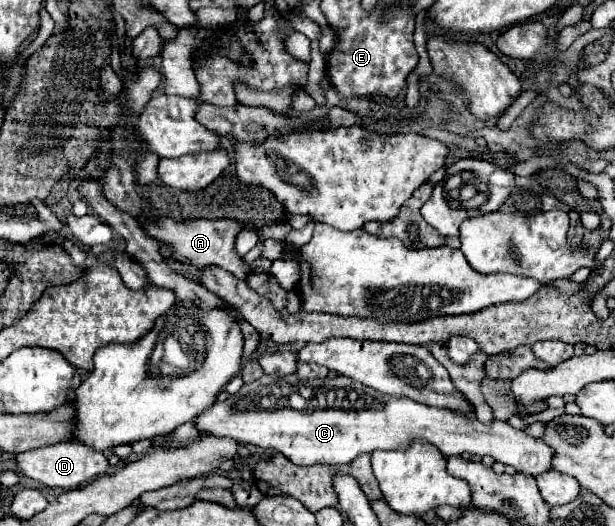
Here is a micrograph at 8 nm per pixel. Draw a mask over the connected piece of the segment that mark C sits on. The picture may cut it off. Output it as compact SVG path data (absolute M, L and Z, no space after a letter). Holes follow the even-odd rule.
M261 376L251 384L243 384L243 388L237 394L227 396L227 400L215 402L211 410L195 420L195 428L201 434L277 450L297 466L349 464L359 454L409 448L415 440L429 442L443 456L459 456L463 452L469 452L471 456L491 456L529 476L549 470L553 458L553 450L543 444L543 440L531 438L523 430L513 430L507 422L495 420L491 426L485 426L479 420L467 422L451 410L423 406L409 398L387 398L361 382L351 382L343 376L313 380ZM303 388L309 388L309 398L305 398L305 404L297 406L293 404L293 398L299 396Z

